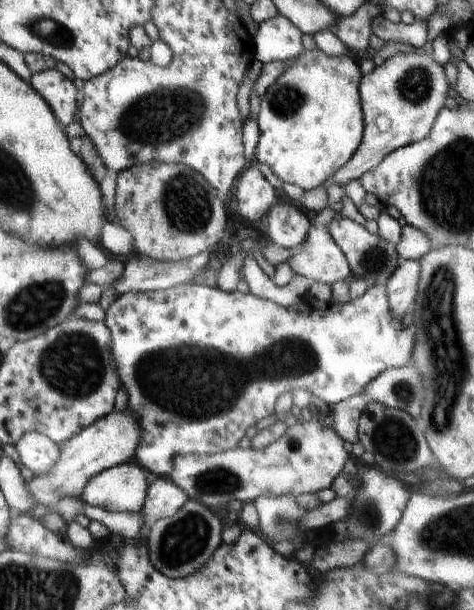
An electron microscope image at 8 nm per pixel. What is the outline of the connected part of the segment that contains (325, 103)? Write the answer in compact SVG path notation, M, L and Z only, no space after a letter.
M317 48L305 50L261 97L257 121L260 135L253 162L268 165L278 180L303 191L324 185L326 179L352 159L362 144L364 123L359 95L362 77L358 65L348 55L329 57Z

